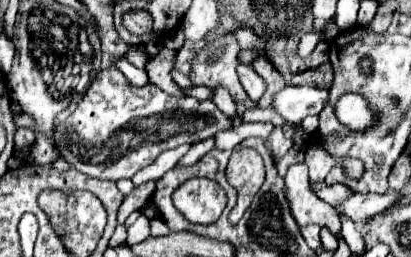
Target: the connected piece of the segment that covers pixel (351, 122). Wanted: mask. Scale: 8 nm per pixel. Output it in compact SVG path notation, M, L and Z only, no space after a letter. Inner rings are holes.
M345 92L333 106L335 118L351 132L365 132L377 122L377 114L369 108L369 102L361 94Z

